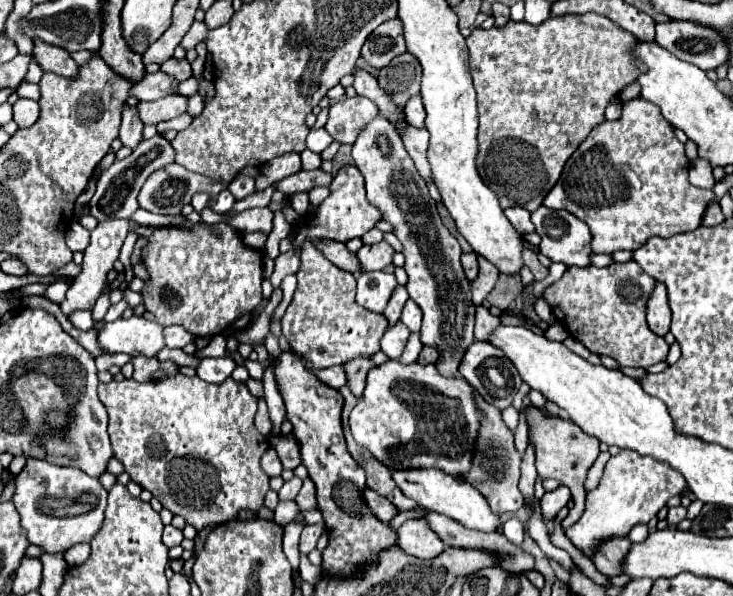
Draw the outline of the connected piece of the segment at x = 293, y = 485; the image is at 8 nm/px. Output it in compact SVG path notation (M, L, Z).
M293 477L291 481L285 481L285 485L281 487L279 499L297 499L299 489L301 489L301 479L299 477Z

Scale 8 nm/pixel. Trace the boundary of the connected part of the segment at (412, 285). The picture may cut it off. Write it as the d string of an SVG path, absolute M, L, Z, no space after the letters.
M383 115L361 131L353 143L353 159L365 177L369 203L381 211L383 219L391 223L393 233L403 243L405 271L409 275L407 291L423 311L421 341L423 345L439 349L441 357L437 361L437 369L441 375L461 377L457 367L467 347L475 341L473 327L477 307L471 299L471 283L459 263L459 241L441 223L437 205L431 199L423 177L415 171L413 159L405 151L399 133L391 123L387 123L387 119L383 119Z

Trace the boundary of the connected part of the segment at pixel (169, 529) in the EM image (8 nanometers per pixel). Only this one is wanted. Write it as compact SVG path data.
M167 525L163 531L163 543L167 547L175 547L175 545L181 545L181 541L183 541L183 531L175 529L173 525Z

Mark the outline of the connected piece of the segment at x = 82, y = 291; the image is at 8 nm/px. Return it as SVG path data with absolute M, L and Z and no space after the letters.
M109 219L109 221L101 221L93 231L91 231L91 243L85 249L85 259L83 259L83 271L75 277L73 285L67 291L65 301L59 305L61 311L65 315L69 315L75 309L93 309L97 297L101 295L103 287L107 285L107 273L109 269L113 269L113 263L119 257L121 245L127 237L127 233L131 231L131 221L129 219Z

